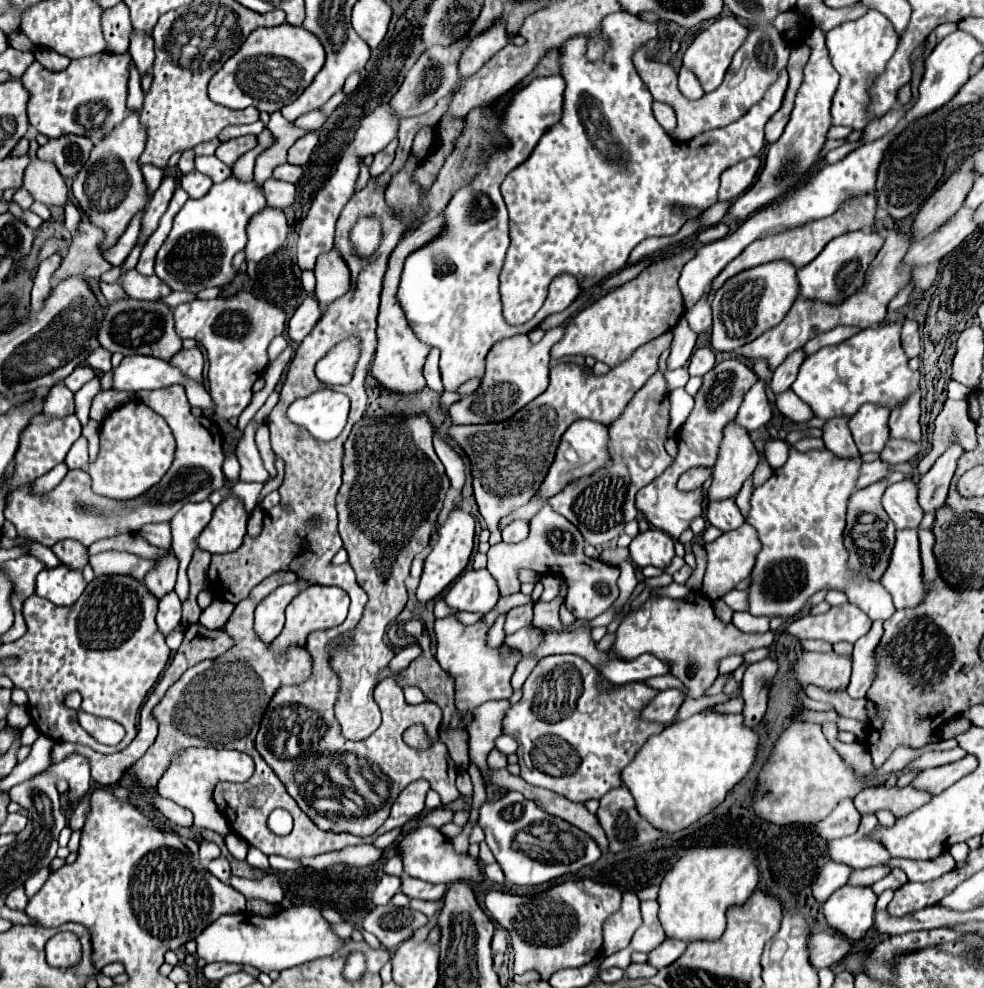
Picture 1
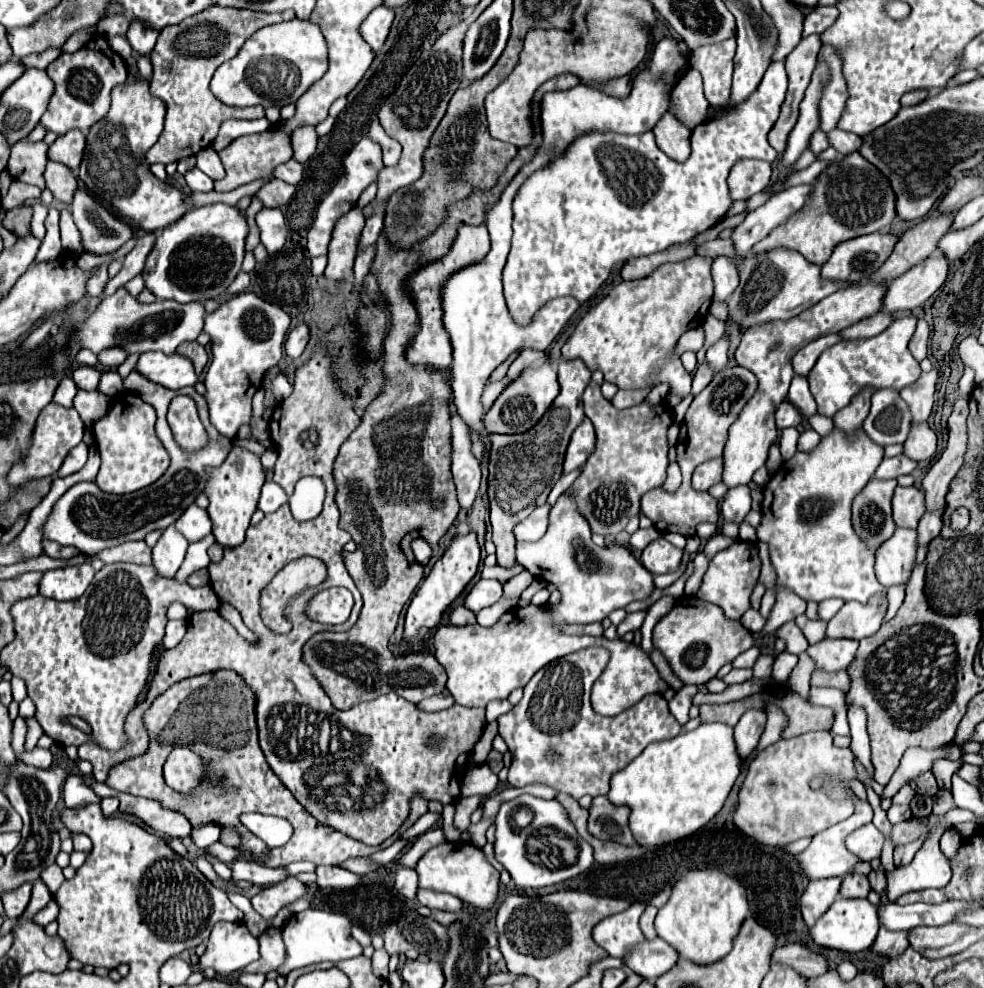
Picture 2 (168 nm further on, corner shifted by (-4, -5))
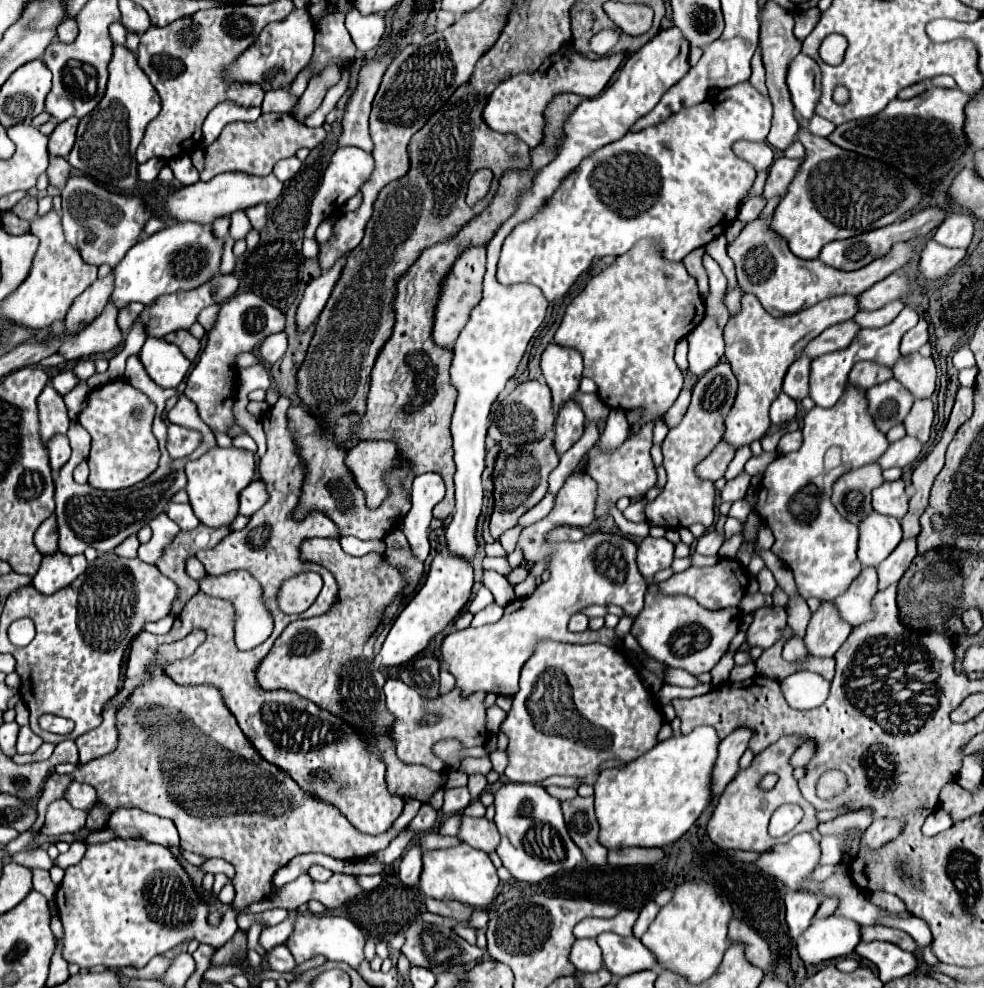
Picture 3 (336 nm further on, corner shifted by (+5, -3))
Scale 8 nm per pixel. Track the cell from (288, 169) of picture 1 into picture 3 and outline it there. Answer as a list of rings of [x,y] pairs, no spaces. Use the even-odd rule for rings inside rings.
[[[296,156],[278,160],[278,162],[274,164],[274,176],[276,176],[278,180],[286,182],[286,180],[290,180],[292,176],[296,176],[296,172],[300,170],[300,166],[302,166],[302,162],[300,162]]]

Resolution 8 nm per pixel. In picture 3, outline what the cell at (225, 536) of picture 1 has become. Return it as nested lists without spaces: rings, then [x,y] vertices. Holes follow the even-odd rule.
[[[210,448],[198,460],[186,464],[186,492],[198,520],[206,526],[230,526],[238,516],[238,494],[254,480],[254,452],[240,448]]]

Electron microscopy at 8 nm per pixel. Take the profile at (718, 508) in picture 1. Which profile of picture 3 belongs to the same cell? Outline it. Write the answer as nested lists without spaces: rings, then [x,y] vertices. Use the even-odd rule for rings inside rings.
[[[746,472],[738,474],[734,480],[728,480],[726,486],[724,486],[724,490],[720,492],[722,500],[724,500],[724,502],[742,500],[744,494],[746,494],[746,490],[748,490],[748,486],[750,486],[750,480],[752,480],[752,476],[746,474]]]

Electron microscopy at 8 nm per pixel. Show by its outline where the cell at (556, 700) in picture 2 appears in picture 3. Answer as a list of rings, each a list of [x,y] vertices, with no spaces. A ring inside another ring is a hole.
[[[540,640],[540,644],[536,644],[532,656],[528,658],[528,662],[522,668],[522,676],[520,676],[520,692],[514,696],[514,704],[512,710],[508,712],[506,720],[502,722],[500,730],[510,738],[508,744],[508,754],[510,754],[510,764],[506,768],[506,778],[510,782],[530,782],[530,784],[538,784],[548,776],[560,774],[560,776],[574,776],[574,778],[584,778],[586,784],[594,784],[596,782],[596,768],[606,762],[606,760],[636,760],[638,756],[642,756],[644,752],[648,752],[654,744],[656,744],[656,734],[662,726],[662,714],[658,712],[658,708],[652,702],[652,696],[648,694],[648,690],[644,688],[638,670],[630,664],[630,660],[622,654],[622,650],[610,648],[606,644],[600,642],[592,642],[592,644],[564,644],[564,642],[556,642],[556,640]]]

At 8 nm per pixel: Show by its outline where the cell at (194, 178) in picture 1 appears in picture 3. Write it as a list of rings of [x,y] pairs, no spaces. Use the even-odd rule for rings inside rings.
[[[188,154],[184,156],[174,156],[172,160],[168,160],[168,166],[174,174],[174,178],[182,184],[182,186],[190,186],[190,184],[196,184],[200,178],[198,178],[198,170],[192,166],[192,160]]]

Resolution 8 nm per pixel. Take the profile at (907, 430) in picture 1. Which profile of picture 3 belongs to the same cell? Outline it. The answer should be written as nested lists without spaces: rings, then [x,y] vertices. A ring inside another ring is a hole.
[[[912,352],[912,356],[900,356],[894,364],[894,378],[900,380],[914,398],[930,398],[936,388],[936,366],[932,358],[920,356],[920,352]]]

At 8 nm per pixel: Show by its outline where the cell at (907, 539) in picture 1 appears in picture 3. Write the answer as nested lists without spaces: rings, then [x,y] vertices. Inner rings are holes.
[[[878,512],[868,514],[858,524],[858,532],[858,558],[862,566],[876,568],[902,540],[900,522],[890,516],[880,516]]]

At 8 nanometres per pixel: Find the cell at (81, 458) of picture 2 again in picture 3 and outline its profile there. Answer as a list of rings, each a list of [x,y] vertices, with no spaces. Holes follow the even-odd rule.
[[[52,436],[52,440],[48,440],[48,452],[50,452],[50,466],[52,472],[56,474],[70,458],[70,444],[66,436]]]

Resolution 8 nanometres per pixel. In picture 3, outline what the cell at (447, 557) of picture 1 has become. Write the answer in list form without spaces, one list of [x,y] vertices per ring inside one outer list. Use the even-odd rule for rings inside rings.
[[[438,554],[430,564],[430,572],[424,586],[416,592],[416,596],[394,620],[380,650],[380,664],[384,668],[396,668],[414,660],[420,652],[424,652],[434,640],[434,636],[460,616],[462,608],[470,600],[472,586],[474,586],[472,566],[466,560],[452,554]]]

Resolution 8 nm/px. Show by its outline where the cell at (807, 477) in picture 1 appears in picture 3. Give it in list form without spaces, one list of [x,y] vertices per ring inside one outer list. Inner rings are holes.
[[[848,388],[844,390],[844,396],[840,398],[840,404],[836,408],[820,408],[814,406],[806,416],[804,416],[804,444],[796,452],[780,454],[764,472],[762,478],[762,492],[758,494],[758,512],[762,522],[774,532],[774,546],[772,552],[784,560],[784,564],[792,570],[798,592],[802,598],[820,598],[820,600],[834,600],[846,588],[852,584],[852,580],[860,574],[862,566],[856,556],[858,548],[858,528],[844,520],[844,516],[838,514],[838,510],[830,502],[832,494],[832,484],[848,470],[860,468],[864,464],[876,462],[888,448],[888,438],[884,432],[880,432],[868,416],[868,398],[866,392],[860,388]],[[830,450],[836,450],[836,454],[828,456]]]

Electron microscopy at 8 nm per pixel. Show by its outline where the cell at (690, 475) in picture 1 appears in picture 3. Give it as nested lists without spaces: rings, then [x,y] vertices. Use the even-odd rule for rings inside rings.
[[[724,440],[710,452],[708,458],[704,458],[698,466],[696,466],[696,474],[704,480],[712,480],[716,482],[718,478],[724,478],[724,472],[728,468],[728,464],[734,458],[734,446],[726,444]]]

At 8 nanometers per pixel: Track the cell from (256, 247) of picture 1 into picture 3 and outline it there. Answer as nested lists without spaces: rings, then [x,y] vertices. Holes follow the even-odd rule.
[[[256,204],[256,206],[248,208],[246,210],[246,216],[248,216],[252,228],[262,230],[266,226],[266,204]]]

